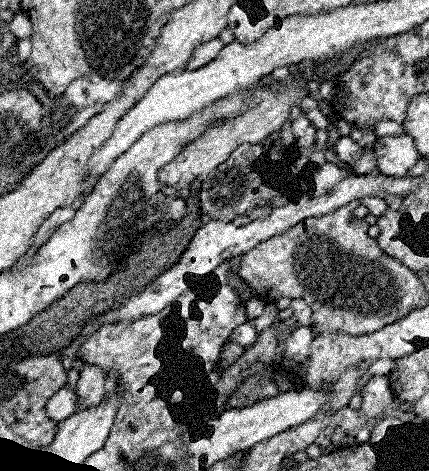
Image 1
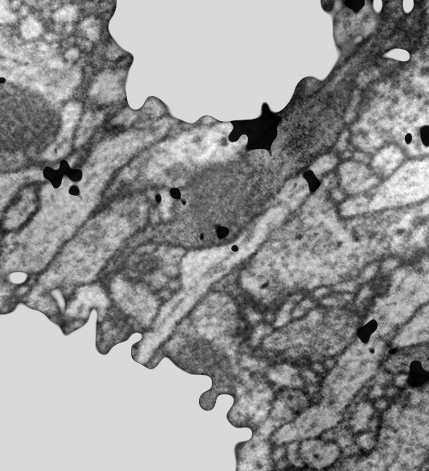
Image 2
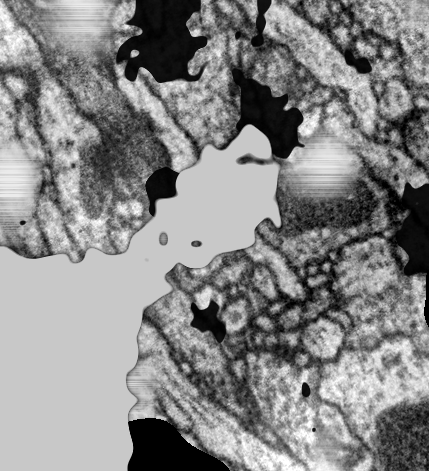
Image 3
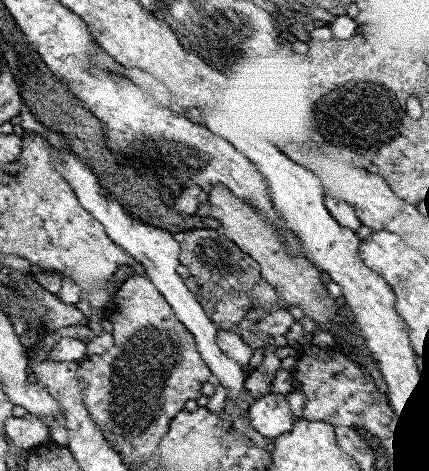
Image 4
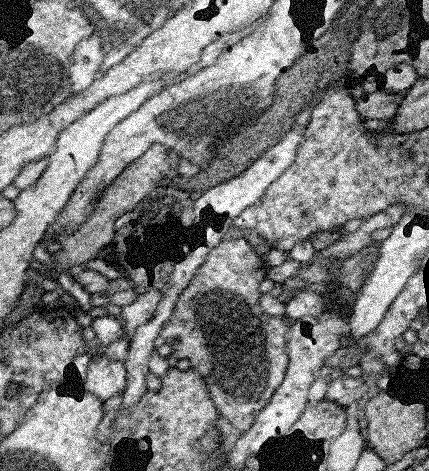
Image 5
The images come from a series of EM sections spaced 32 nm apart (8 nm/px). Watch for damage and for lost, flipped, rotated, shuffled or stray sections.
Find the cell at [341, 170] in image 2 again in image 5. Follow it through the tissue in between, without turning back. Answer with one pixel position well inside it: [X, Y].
[384, 106]

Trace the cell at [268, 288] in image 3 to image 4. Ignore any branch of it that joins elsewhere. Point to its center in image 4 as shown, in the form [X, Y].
[233, 344]

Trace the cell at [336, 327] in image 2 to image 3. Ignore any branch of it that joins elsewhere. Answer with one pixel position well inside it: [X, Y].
[273, 75]

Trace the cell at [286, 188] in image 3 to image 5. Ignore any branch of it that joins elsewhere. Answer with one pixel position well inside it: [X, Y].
[216, 324]

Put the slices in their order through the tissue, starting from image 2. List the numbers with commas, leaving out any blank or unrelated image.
2, 3, 4, 1, 5

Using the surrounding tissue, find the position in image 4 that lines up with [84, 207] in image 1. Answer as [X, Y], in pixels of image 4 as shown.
[173, 116]

